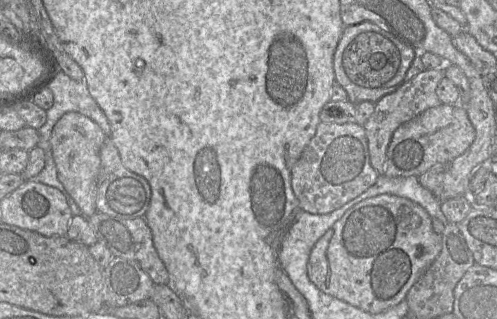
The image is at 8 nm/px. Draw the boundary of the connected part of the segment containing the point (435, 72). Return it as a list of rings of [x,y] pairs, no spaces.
[[[444,67],[426,69],[425,71],[417,74],[398,90],[383,96],[375,103],[374,112],[363,127],[365,129],[368,142],[371,165],[380,175],[384,175],[387,150],[395,130],[403,123],[410,121],[425,110],[442,104],[436,94],[436,88],[444,77]]]

